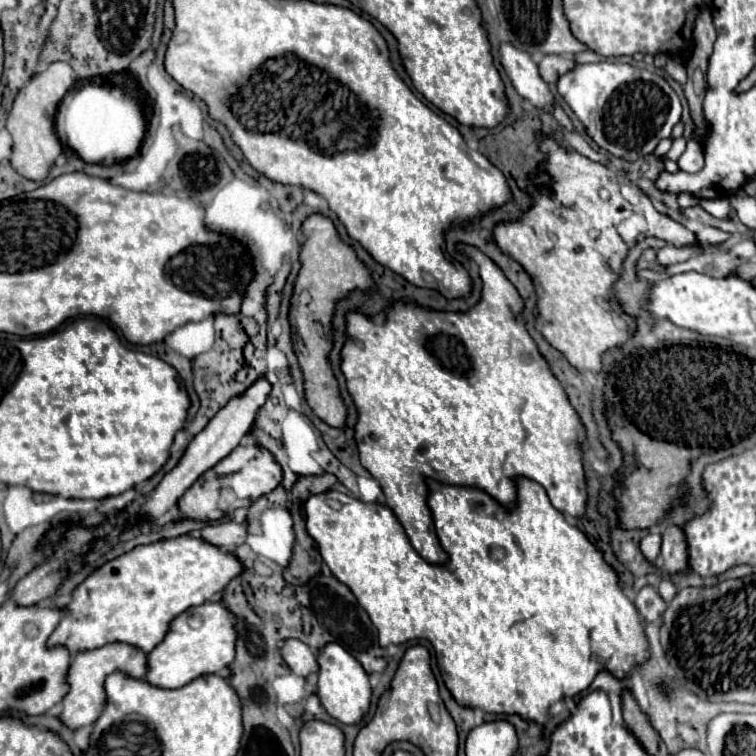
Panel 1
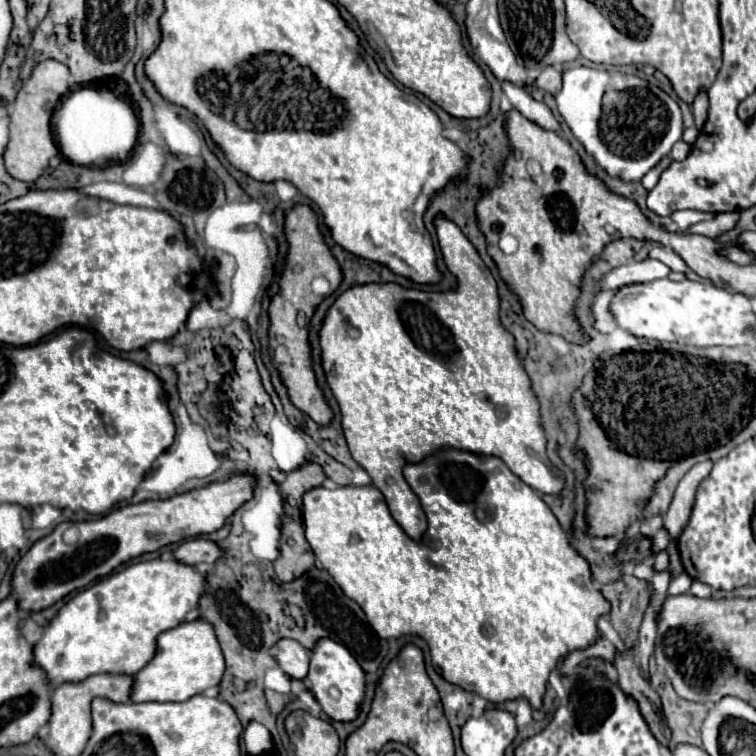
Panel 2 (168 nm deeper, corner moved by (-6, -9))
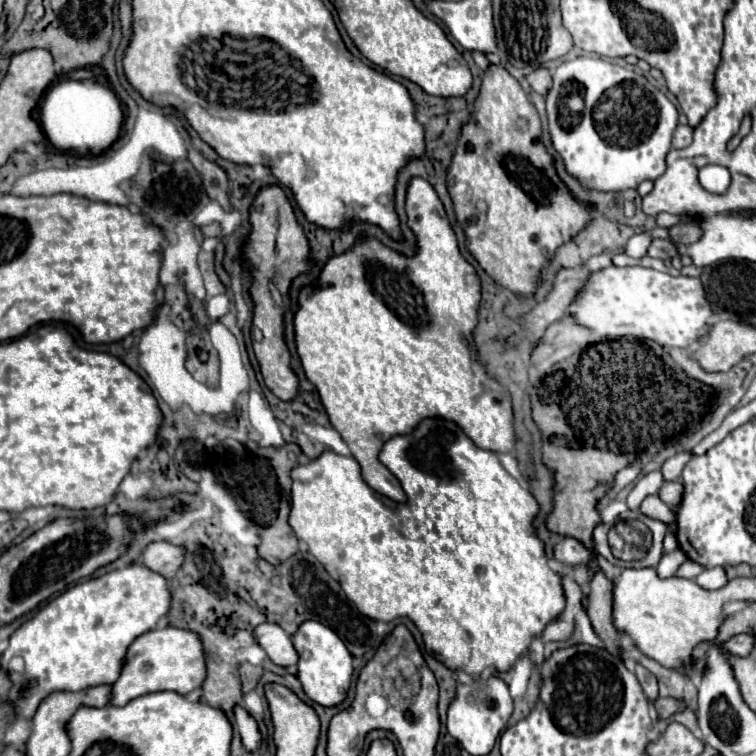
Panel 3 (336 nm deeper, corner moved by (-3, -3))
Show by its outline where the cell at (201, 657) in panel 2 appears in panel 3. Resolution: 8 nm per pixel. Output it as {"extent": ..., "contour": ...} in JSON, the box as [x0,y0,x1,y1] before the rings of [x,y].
{"extent":[112,626,204,706],"contour":[[[166,626],[160,630],[150,630],[132,642],[120,678],[112,684],[112,704],[124,706],[142,694],[162,690],[172,690],[186,696],[200,684],[204,684],[204,648],[200,648],[200,636],[196,636],[196,632]]]}

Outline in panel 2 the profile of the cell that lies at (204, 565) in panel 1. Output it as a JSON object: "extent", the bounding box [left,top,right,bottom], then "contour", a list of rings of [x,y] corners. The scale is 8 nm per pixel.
{"extent":[33,558,205,686],"contour":[[[161,558],[137,562],[121,572],[113,572],[111,576],[105,576],[93,586],[81,590],[55,614],[33,646],[33,662],[55,686],[65,682],[83,682],[93,674],[133,676],[155,656],[155,638],[161,632],[179,626],[185,620],[185,614],[197,606],[199,594],[203,594],[203,578],[205,574],[191,570],[191,566],[179,566],[175,560]]]}

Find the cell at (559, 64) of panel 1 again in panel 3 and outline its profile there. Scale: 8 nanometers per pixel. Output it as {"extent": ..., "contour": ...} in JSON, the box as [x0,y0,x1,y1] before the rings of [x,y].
{"extent":[528,68,552,96],"contour":[[[536,68],[534,72],[528,74],[528,82],[532,86],[534,92],[546,96],[548,94],[548,88],[552,88],[552,76],[546,68]]]}

